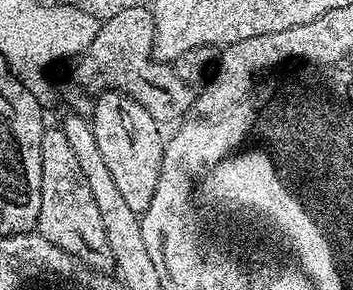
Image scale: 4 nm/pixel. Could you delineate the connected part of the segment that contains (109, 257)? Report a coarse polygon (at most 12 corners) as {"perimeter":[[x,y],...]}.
{"perimeter":[[62,128],[41,136],[37,232],[91,272],[115,269]]}

